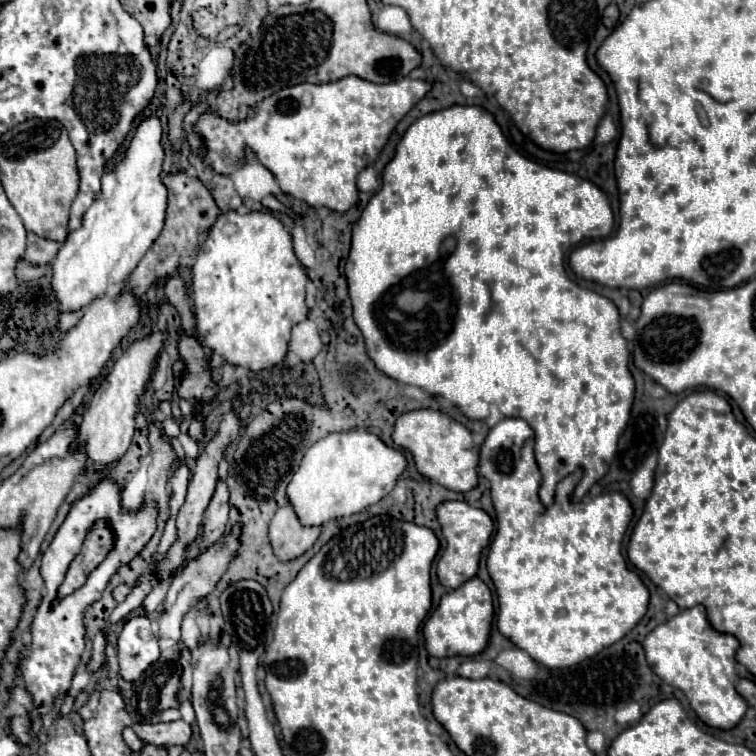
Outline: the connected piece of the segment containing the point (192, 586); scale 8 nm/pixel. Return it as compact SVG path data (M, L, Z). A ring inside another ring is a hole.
M234 528L228 536L224 536L218 544L214 544L212 548L208 548L204 554L200 554L196 560L192 560L170 584L170 590L168 590L168 596L164 600L164 606L162 606L162 612L158 616L158 632L156 636L158 638L168 638L168 640L180 640L180 626L182 626L182 620L184 616L196 608L198 600L204 598L208 592L214 590L216 582L220 580L220 576L228 570L228 564L230 560L234 558L238 546L240 546L240 540L238 540L238 528Z

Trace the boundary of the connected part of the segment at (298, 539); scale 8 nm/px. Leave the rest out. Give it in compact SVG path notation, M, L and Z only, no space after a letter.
M292 504L282 506L274 514L272 524L270 524L270 542L272 542L274 554L282 562L302 556L308 548L314 546L316 538L320 536L320 530L322 530L322 526L318 526L318 528L302 526Z

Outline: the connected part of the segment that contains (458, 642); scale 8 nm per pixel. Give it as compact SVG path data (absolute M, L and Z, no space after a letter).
M476 576L464 582L460 588L442 596L440 606L424 624L426 650L430 656L478 656L484 652L490 640L490 628L494 620L494 598L490 588Z

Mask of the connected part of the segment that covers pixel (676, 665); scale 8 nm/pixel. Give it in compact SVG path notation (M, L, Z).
M702 606L682 610L644 638L644 652L652 672L666 684L680 688L704 724L722 730L734 728L748 708L746 700L736 692L738 674L734 656L738 646L734 636L712 628Z

